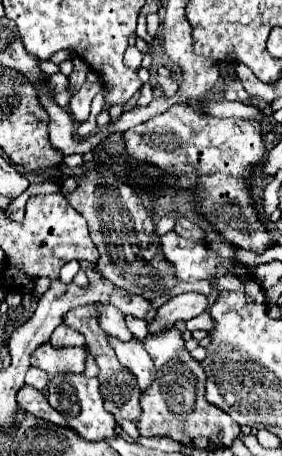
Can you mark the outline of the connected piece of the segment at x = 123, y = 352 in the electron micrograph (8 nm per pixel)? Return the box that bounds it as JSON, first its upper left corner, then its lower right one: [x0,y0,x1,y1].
[110,338,154,392]

